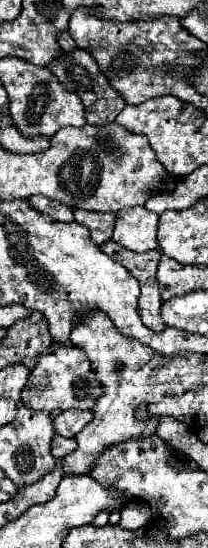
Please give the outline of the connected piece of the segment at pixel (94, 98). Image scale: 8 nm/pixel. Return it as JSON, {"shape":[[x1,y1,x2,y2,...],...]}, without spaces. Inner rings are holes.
{"shape":[[77,47,75,51,71,53,61,53,59,57,55,57,47,69,59,79,59,83,69,89,69,91,75,91,83,105,85,105,85,111,87,111,87,123,91,125,107,125,111,121,115,121,115,117,121,113,121,109,125,107,125,101,123,97,109,85,107,77,99,71,97,67,97,61,93,59,93,55,89,55,89,51]]}

